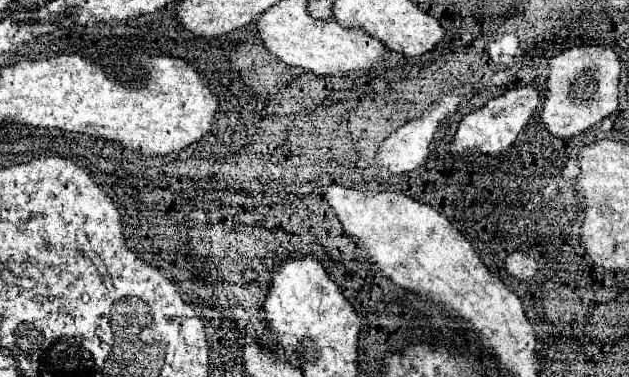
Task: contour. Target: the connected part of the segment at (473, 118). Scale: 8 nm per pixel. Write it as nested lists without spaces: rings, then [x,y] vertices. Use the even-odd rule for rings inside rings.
[[[523,86],[523,88],[515,88],[505,92],[499,98],[489,100],[483,108],[471,112],[469,116],[465,116],[457,128],[457,134],[451,142],[451,150],[453,152],[465,152],[465,150],[479,150],[485,154],[499,154],[505,152],[509,148],[511,142],[517,140],[519,132],[527,126],[527,122],[531,120],[531,116],[537,110],[537,86]]]

